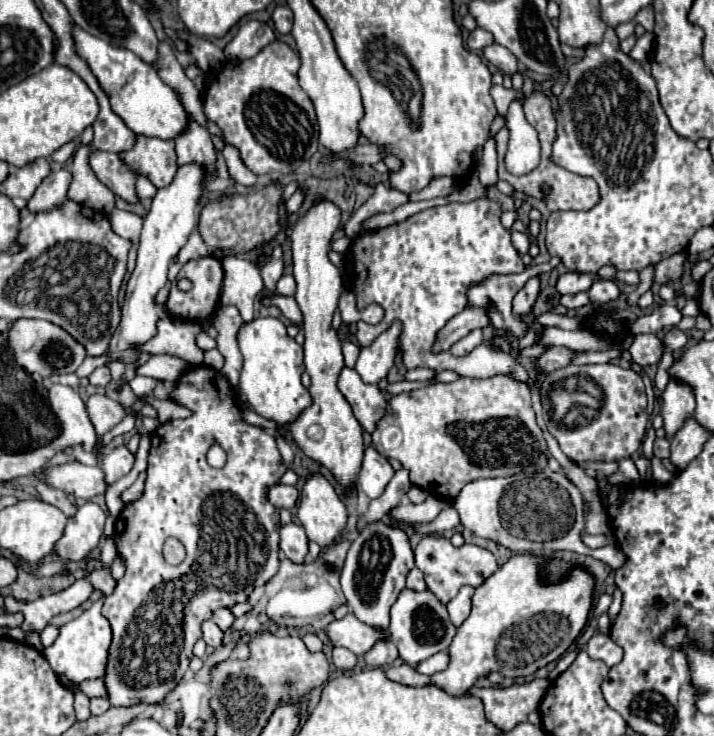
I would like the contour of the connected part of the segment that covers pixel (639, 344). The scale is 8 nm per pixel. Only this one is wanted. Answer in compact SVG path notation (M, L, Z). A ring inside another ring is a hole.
M638 334L634 338L634 344L630 346L630 354L634 362L638 362L640 366L648 366L660 362L664 348L666 348L664 340L658 338L656 334Z

